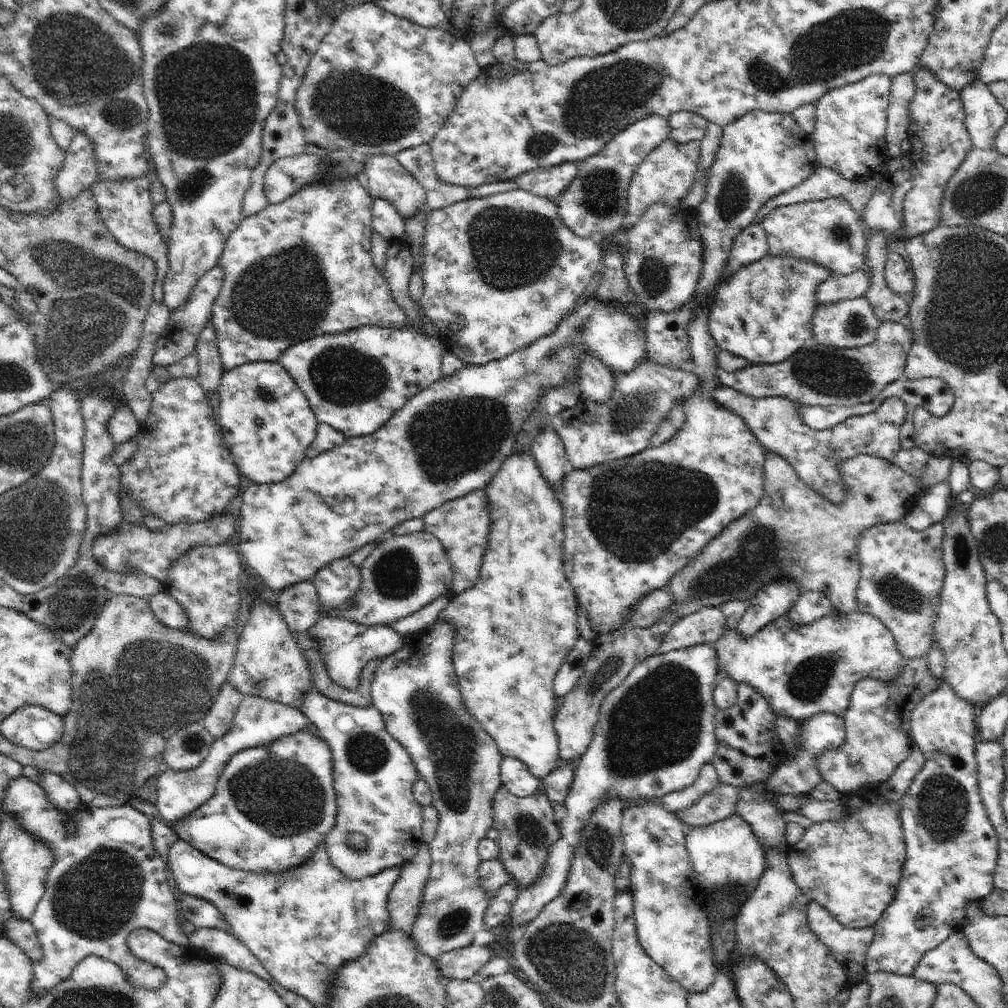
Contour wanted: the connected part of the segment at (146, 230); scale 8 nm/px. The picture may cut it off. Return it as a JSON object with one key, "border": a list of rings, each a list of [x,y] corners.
{"border":[[[146,176],[134,180],[114,180],[114,182],[95,182],[89,189],[94,194],[104,225],[121,246],[150,256],[157,265],[157,278],[152,288],[156,304],[163,302],[163,285],[169,270],[168,242],[160,234],[158,222],[154,222],[154,209],[150,194],[150,180]]]}

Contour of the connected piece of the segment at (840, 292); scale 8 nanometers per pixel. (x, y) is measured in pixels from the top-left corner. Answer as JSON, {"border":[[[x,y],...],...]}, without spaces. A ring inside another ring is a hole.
{"border":[[[863,267],[851,274],[830,276],[816,288],[815,300],[819,304],[832,304],[838,300],[853,300],[866,296],[872,270]]]}

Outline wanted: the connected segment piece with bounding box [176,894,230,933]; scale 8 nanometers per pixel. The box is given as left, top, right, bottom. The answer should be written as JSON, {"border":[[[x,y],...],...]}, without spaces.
{"border":[[[184,894],[180,900],[177,900],[176,908],[180,912],[180,921],[191,922],[196,929],[218,928],[230,933],[230,924],[208,900]]]}

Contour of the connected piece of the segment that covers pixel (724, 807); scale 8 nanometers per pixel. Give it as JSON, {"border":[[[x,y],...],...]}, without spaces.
{"border":[[[720,781],[718,786],[705,794],[687,809],[675,812],[676,818],[692,827],[705,827],[716,821],[734,815],[736,810],[737,788]]]}

